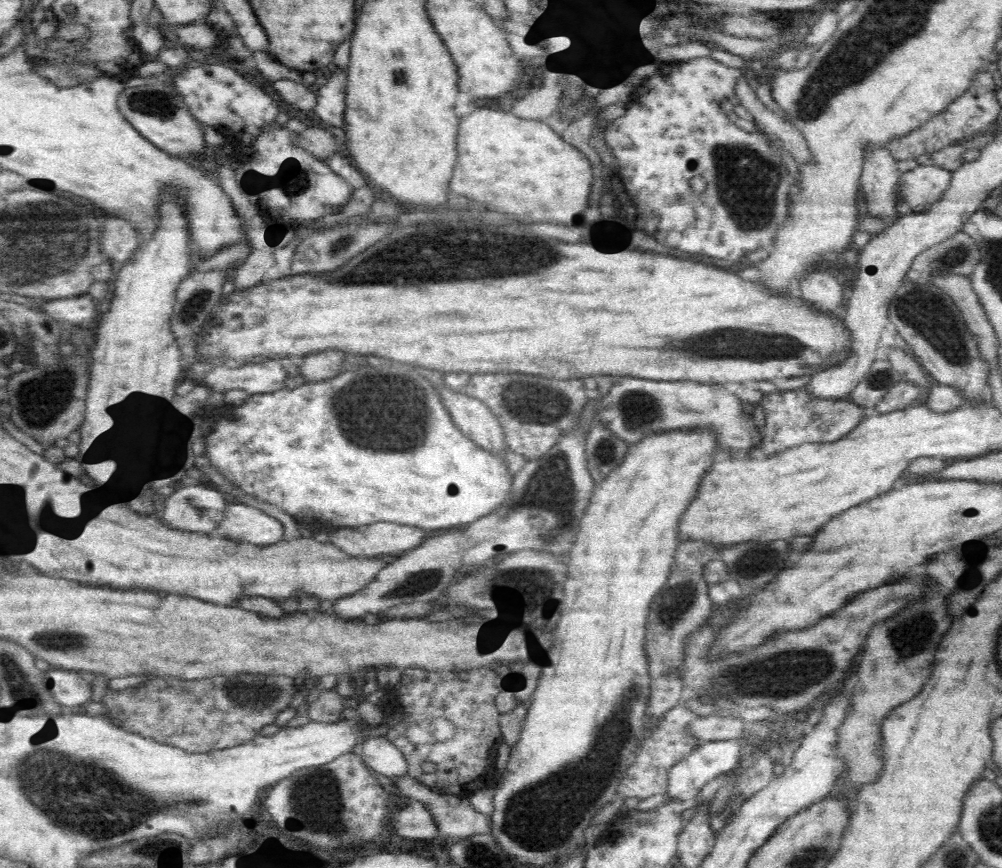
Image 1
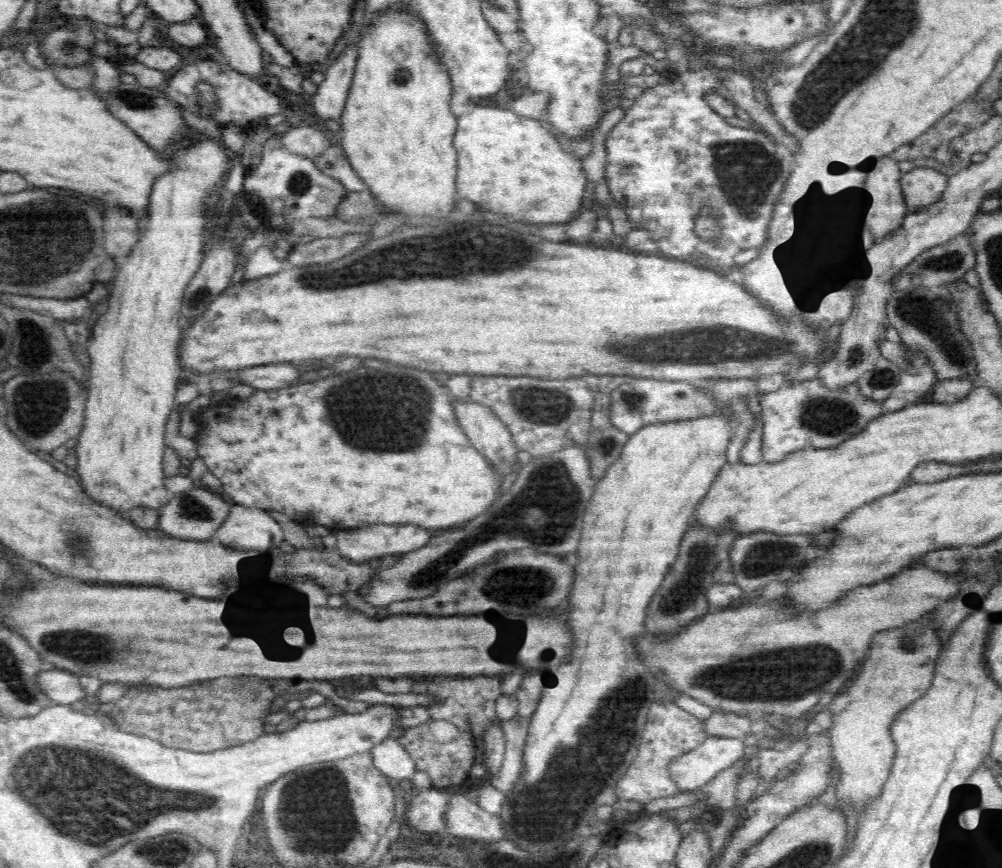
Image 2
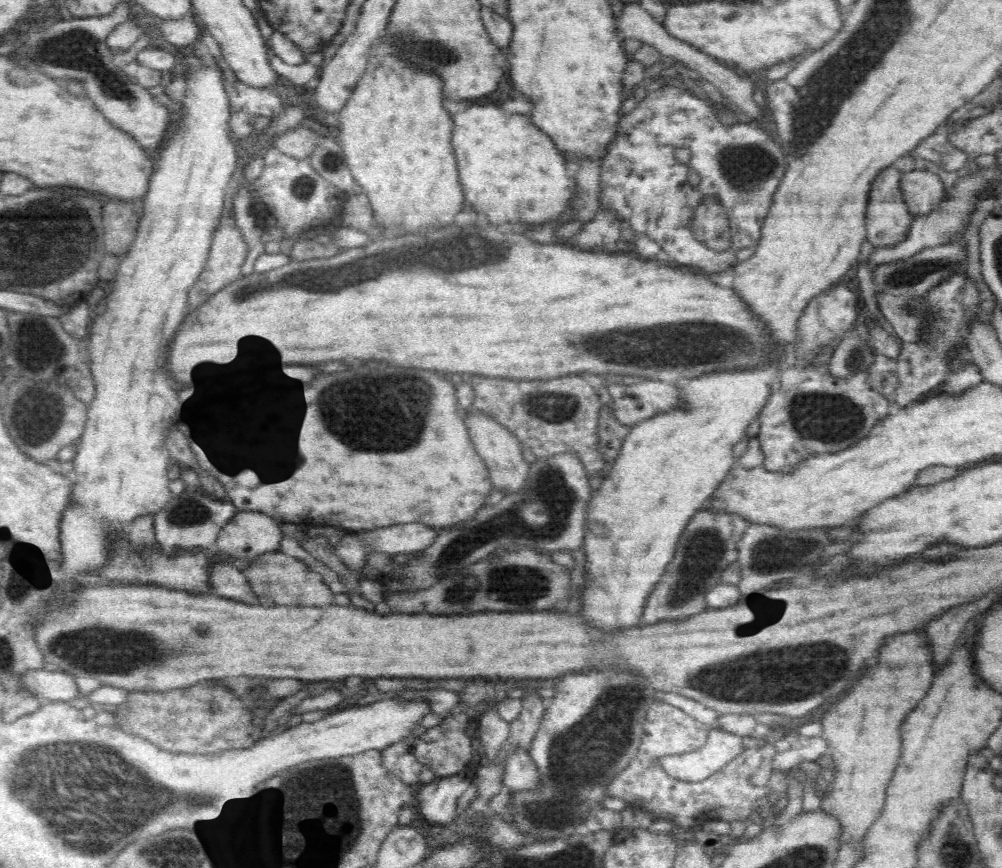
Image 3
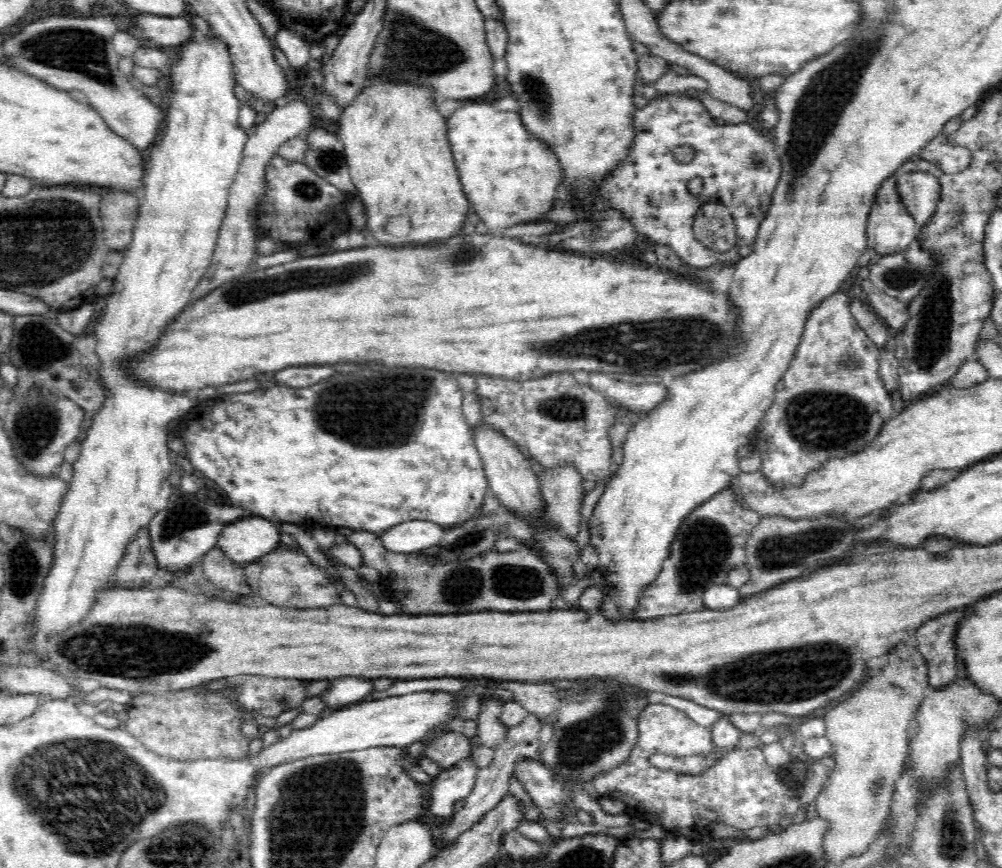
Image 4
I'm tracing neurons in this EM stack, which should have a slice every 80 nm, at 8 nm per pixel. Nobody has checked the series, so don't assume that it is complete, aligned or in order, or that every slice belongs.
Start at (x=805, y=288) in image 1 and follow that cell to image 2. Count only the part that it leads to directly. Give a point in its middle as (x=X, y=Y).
(x=831, y=303)

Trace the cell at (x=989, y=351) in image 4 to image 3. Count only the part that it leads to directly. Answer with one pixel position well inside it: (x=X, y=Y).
(x=995, y=364)

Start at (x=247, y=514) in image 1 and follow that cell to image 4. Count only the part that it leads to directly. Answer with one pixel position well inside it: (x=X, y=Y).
(x=244, y=541)

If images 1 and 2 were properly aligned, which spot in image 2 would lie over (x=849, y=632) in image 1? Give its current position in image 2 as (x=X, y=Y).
(x=849, y=632)

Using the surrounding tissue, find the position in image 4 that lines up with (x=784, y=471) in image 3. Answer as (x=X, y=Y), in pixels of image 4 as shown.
(x=784, y=471)

